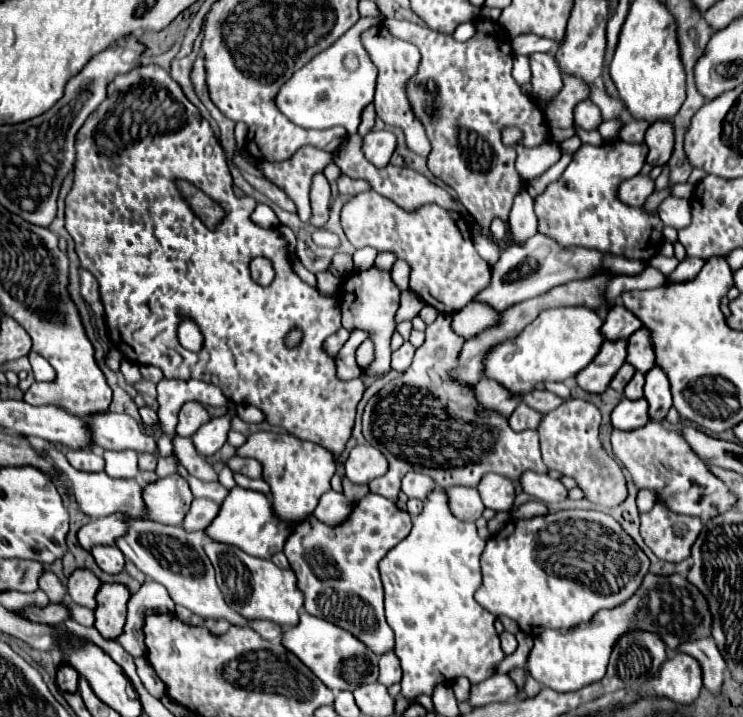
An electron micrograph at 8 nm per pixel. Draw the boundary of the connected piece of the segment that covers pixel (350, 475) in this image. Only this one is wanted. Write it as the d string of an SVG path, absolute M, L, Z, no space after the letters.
M362 444L350 450L346 458L346 478L354 484L368 484L370 480L382 476L388 470L388 460L378 448Z

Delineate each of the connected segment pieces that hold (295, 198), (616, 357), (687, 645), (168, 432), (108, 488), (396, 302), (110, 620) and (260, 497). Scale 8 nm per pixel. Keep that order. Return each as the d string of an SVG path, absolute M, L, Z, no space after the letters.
M314 146L300 148L290 160L282 162L256 162L256 170L264 174L266 180L270 180L274 186L278 186L282 192L286 192L288 198L296 204L298 218L302 222L308 222L310 218L310 200L308 190L312 176L316 172L322 172L324 166L332 162L332 154L318 150Z
M604 342L596 358L576 374L576 384L590 394L602 394L618 368L626 362L626 342Z
M702 638L702 640L694 640L694 642L684 642L680 648L680 652L694 656L704 672L704 688L718 696L724 684L724 674L726 674L726 662L722 658L722 654L718 652L716 644L712 638Z
M160 380L160 410L158 418L162 424L162 440L158 440L158 450L162 456L172 454L170 436L174 436L174 426L178 422L178 412L186 402L200 402L204 406L226 406L228 400L220 388L198 382L198 380Z
M44 442L42 450L46 452L48 460L68 476L68 480L72 484L72 494L76 498L76 504L86 516L104 518L104 516L110 516L112 512L122 512L122 514L128 514L128 516L134 516L134 518L146 516L146 506L144 506L144 500L142 500L142 486L136 480L110 478L110 476L106 476L106 472L96 472L96 474L80 472L80 470L72 468L68 464L64 452L60 448L56 448L54 444L50 444L50 442Z
M364 270L360 274L348 276L342 286L340 286L340 308L342 308L342 326L346 330L362 328L370 332L370 340L374 342L376 351L376 364L371 367L371 371L362 370L366 375L384 376L388 370L391 370L390 336L396 330L394 314L400 306L400 290L394 286L390 280L390 272L380 272L380 270Z
M102 584L96 594L96 624L94 628L106 640L116 640L126 624L126 602L130 592L122 584Z
M236 486L228 492L226 500L222 502L218 516L212 520L212 524L204 532L210 540L218 540L220 544L236 546L250 556L272 558L272 554L276 554L284 548L284 542L290 536L292 528L294 528L292 522L280 522L274 516L272 504L264 494Z

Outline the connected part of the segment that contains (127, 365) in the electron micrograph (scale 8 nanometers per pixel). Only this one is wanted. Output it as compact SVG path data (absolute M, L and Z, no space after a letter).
M122 360L122 366L120 366L120 372L124 374L124 378L126 378L126 382L128 384L136 384L142 376L140 376L140 370L138 370L138 364L136 362L130 362L130 360Z

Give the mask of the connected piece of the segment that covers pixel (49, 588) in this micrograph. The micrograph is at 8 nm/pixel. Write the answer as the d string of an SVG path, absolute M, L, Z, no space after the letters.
M44 570L42 576L38 578L38 586L40 586L40 590L44 590L44 592L48 594L50 602L56 602L56 604L58 604L58 602L62 602L62 598L66 596L66 588L62 586L60 578L58 578L56 574L48 572L48 570Z

